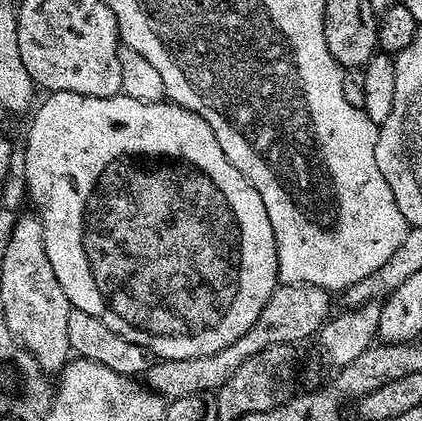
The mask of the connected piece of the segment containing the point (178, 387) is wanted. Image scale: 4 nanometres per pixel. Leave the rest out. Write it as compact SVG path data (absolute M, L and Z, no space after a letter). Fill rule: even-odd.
M279 284L271 292L267 304L263 304L263 312L259 312L259 320L235 340L235 344L227 344L219 352L211 356L195 356L187 360L154 361L153 367L143 376L144 385L154 390L166 400L191 396L192 394L212 394L227 380L231 380L231 372L243 364L255 352L263 352L263 348L271 348L271 344L301 344L304 338L312 339L326 318L330 317L329 310L330 291L318 286L307 284Z

